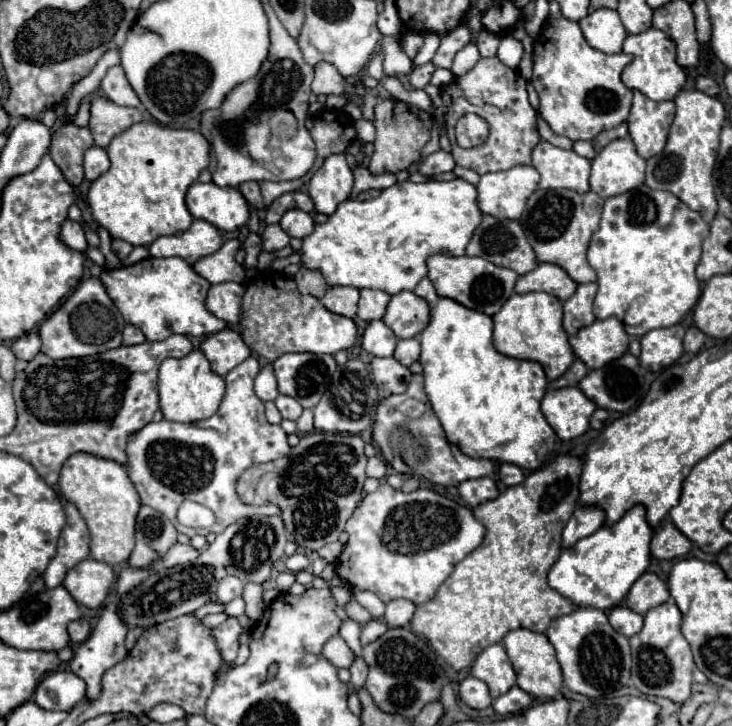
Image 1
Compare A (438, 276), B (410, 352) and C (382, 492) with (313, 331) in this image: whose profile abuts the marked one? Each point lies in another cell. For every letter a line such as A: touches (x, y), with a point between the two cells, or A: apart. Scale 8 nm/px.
A: apart
B: apart
C: apart

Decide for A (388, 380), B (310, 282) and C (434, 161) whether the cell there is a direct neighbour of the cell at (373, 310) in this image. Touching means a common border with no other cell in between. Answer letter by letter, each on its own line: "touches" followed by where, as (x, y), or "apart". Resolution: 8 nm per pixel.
A: apart
B: apart
C: apart

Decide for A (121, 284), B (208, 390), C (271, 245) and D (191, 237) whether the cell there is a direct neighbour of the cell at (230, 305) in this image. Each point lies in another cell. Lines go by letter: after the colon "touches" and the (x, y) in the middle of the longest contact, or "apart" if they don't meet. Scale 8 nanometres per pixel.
A: touches (210, 311)
B: apart
C: apart
D: apart

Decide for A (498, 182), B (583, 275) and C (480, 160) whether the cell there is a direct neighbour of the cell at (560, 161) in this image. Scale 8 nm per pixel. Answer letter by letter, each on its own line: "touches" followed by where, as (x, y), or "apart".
A: touches (537, 174)
B: touches (563, 188)
C: touches (532, 151)

